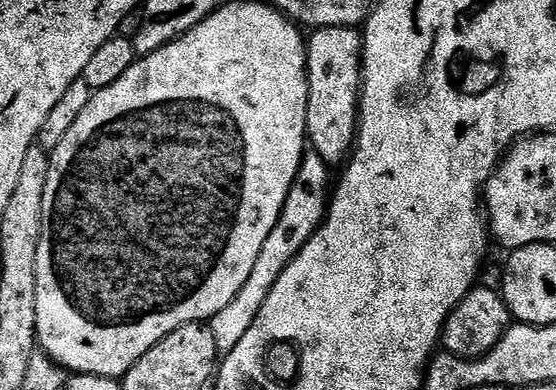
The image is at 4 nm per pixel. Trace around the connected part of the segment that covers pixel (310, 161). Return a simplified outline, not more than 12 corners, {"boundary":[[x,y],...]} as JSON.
{"boundary":[[306,153],[247,284],[210,318],[218,355],[251,328],[324,222],[330,163]]}

